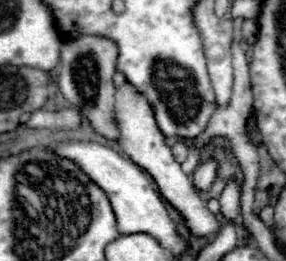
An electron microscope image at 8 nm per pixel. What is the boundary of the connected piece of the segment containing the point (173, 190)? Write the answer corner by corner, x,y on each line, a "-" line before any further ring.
128,82
122,84
116,90
116,120
120,124
118,144
140,168
144,168
156,180
160,194
168,200
168,204
172,208
176,208
180,212
180,216
186,220
186,226
188,226
190,234
198,236
198,238
202,238
202,236
206,238
206,236
216,234
218,228
220,228
220,222
218,222
216,214
212,214
208,210
206,202
192,188
190,178
182,172
180,164
172,158
172,152
164,142
166,138
160,134
160,130
156,126
156,120
152,118
152,108
148,106
148,100
138,90
134,90

